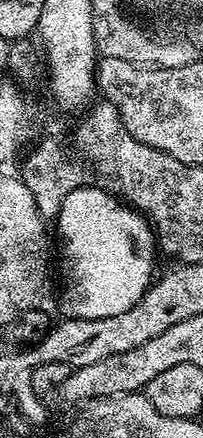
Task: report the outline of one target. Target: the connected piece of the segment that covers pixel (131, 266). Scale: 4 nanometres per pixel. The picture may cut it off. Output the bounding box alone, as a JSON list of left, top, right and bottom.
[54,186,158,317]

